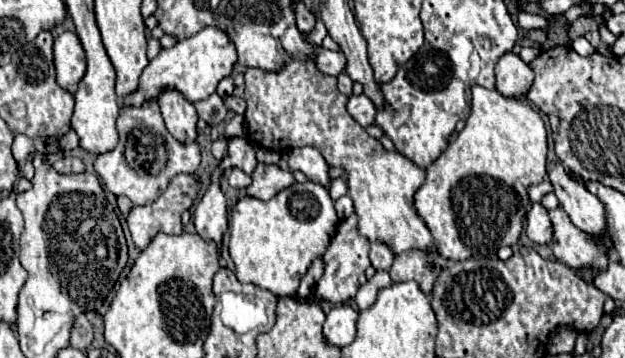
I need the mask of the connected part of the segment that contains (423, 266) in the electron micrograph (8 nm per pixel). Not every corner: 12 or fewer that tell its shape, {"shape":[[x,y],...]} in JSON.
{"shape":[[433,251],[399,253],[389,269],[393,281],[415,279],[431,295],[447,259]]}

